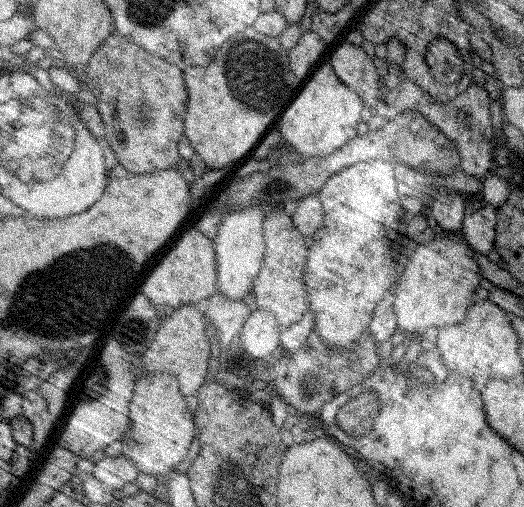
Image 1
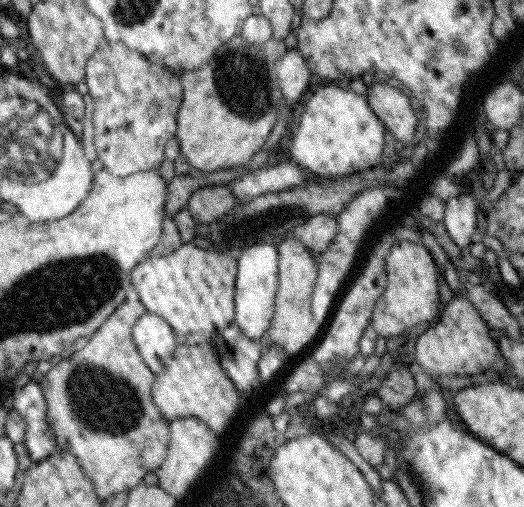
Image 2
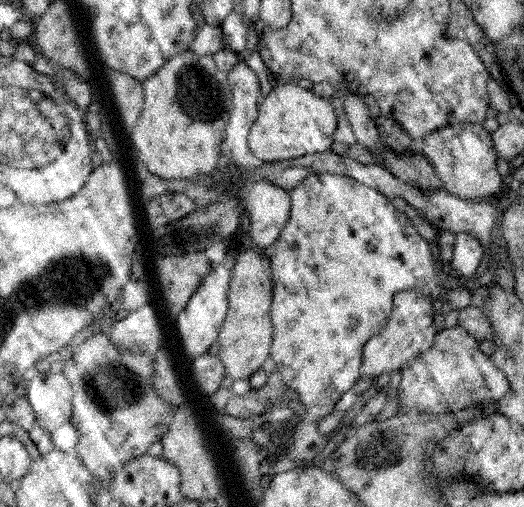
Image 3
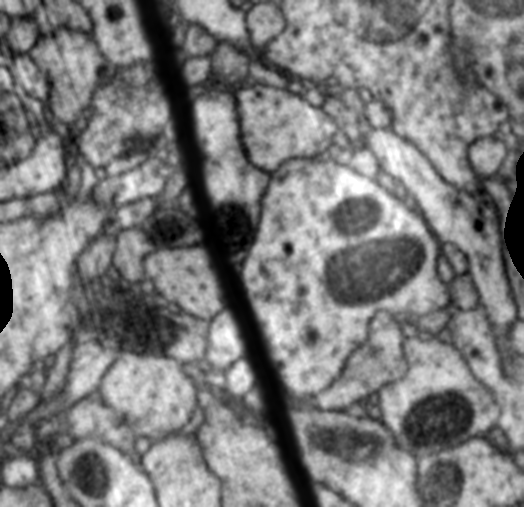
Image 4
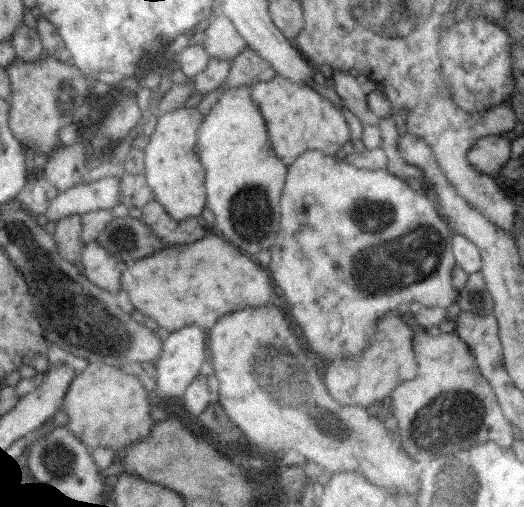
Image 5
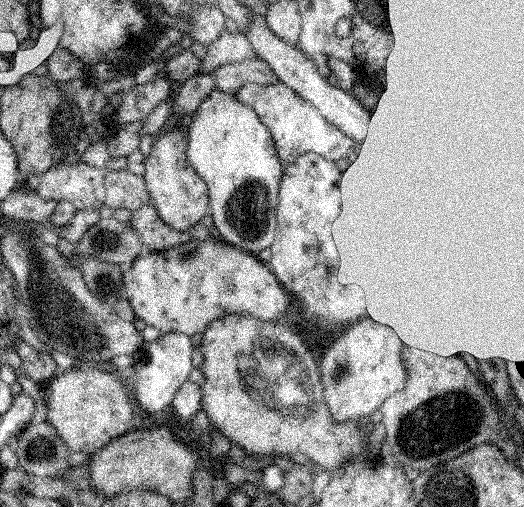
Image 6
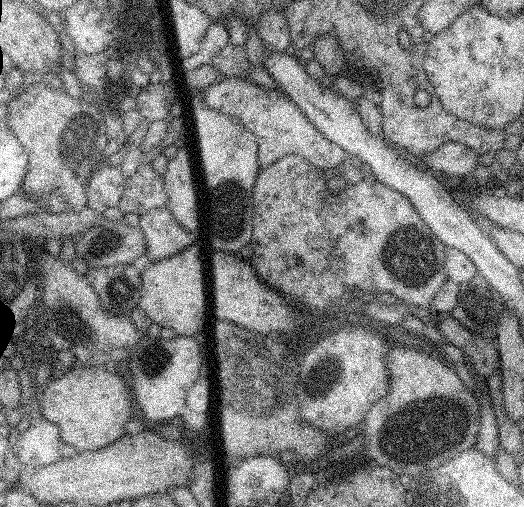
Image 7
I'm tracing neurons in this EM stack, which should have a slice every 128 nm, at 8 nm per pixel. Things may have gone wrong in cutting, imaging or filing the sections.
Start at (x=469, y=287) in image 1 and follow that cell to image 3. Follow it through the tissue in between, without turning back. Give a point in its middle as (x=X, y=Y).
(x=409, y=334)

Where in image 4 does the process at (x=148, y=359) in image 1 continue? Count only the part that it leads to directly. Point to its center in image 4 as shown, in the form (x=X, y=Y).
(x=145, y=388)

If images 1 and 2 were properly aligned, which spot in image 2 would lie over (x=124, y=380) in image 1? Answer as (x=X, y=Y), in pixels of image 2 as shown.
(x=158, y=407)

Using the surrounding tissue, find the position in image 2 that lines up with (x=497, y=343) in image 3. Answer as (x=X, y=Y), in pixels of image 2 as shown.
(x=491, y=324)

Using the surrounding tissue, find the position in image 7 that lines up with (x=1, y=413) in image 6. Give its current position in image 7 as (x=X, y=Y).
(x=14, y=411)

